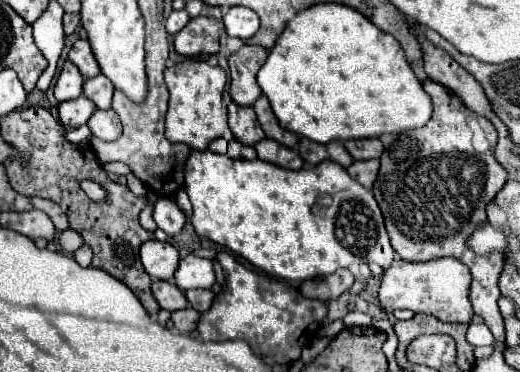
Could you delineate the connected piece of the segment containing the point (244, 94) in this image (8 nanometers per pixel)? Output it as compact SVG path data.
M243 45L237 53L229 55L229 71L231 71L231 87L229 95L235 103L251 107L259 95L261 87L257 85L257 71L267 59L267 49L261 45Z

